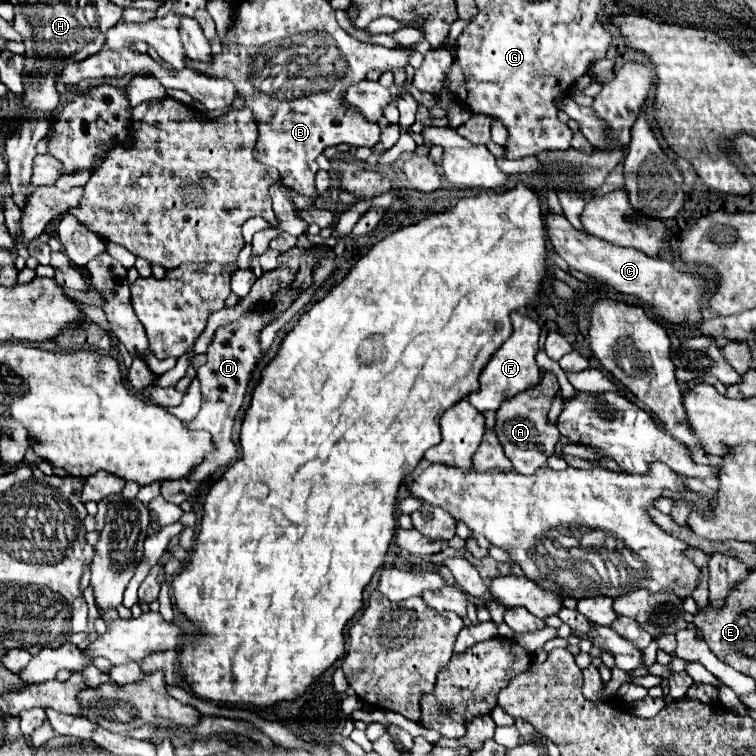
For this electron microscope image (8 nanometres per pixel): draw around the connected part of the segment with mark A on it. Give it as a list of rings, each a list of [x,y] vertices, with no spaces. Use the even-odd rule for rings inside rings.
[[[546,372],[538,388],[532,388],[530,392],[524,392],[522,396],[514,396],[514,400],[506,400],[506,404],[502,404],[502,408],[498,408],[496,412],[494,432],[504,448],[504,454],[512,460],[514,470],[520,474],[535,474],[538,468],[546,466],[546,458],[556,454],[556,444],[561,435],[557,427],[550,425],[546,420],[556,394],[558,394],[558,380],[552,372]]]

